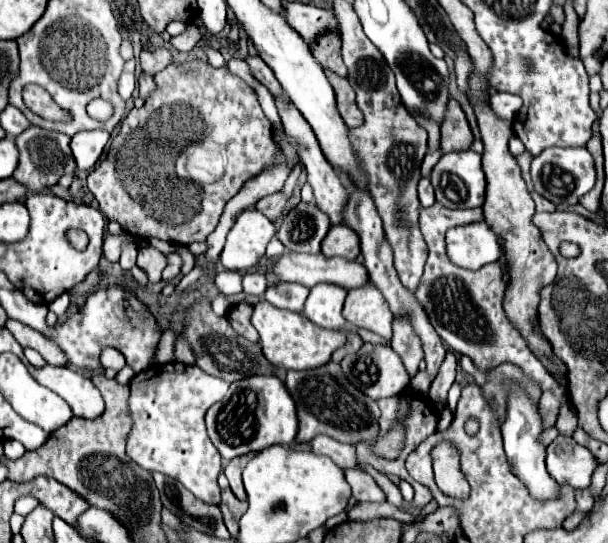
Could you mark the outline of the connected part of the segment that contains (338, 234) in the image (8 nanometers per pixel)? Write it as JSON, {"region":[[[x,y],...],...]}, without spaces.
{"region":[[[347,224],[331,226],[331,230],[327,232],[327,236],[325,236],[323,244],[321,244],[321,252],[327,258],[341,256],[341,258],[347,258],[347,260],[355,260],[361,254],[359,236]]]}

